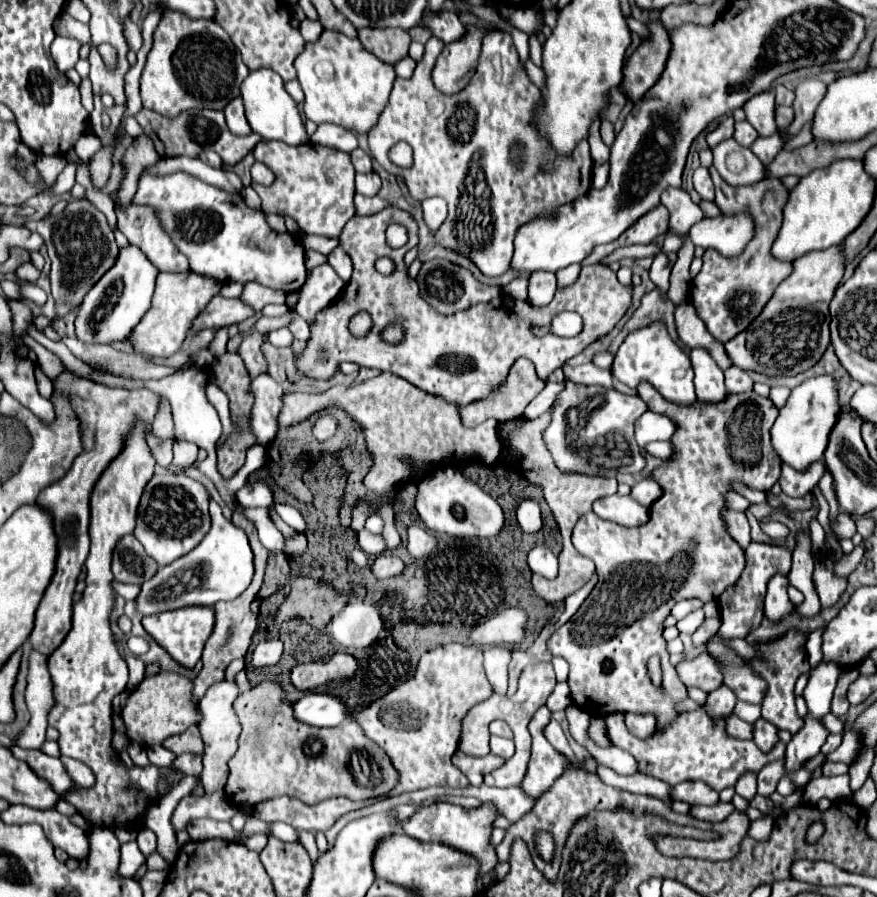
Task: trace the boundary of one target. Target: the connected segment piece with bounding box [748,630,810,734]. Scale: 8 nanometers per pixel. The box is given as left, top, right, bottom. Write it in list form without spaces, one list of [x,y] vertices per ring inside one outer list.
[[[788,630],[784,636],[774,638],[774,640],[766,640],[766,642],[756,642],[752,644],[758,660],[750,660],[748,664],[752,666],[752,670],[766,680],[766,694],[762,698],[762,718],[768,720],[770,724],[774,724],[776,728],[784,728],[788,732],[796,732],[802,726],[800,716],[796,714],[796,706],[794,706],[794,684],[798,680],[798,676],[806,674],[810,670],[808,664],[808,652],[806,652],[806,634],[800,630]]]

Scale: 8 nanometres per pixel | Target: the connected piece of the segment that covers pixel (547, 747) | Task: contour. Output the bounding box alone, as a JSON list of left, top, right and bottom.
[520,706,568,798]

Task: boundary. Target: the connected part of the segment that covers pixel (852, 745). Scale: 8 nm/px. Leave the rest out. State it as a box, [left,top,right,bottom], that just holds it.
[826,730,860,764]

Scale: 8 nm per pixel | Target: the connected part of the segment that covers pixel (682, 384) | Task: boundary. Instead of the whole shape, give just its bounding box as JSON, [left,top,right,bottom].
[614,322,696,406]

